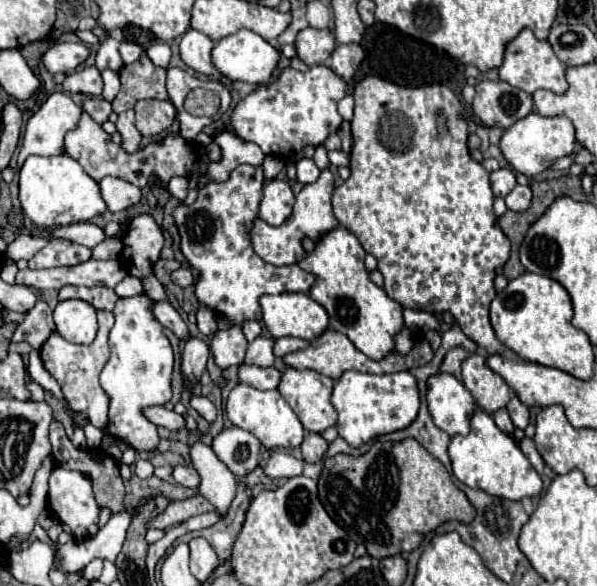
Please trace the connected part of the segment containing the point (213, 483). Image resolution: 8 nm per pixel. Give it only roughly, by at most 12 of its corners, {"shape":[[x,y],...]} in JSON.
{"shape":[[201,440],[189,444],[201,496],[225,516],[237,488],[233,472]]}

